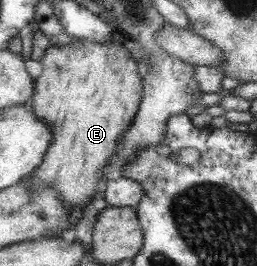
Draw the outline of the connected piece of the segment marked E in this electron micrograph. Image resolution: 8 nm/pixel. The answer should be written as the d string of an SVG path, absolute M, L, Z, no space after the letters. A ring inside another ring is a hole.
M77 40L74 44L48 46L45 49L44 55L42 55L42 59L40 59L40 63L41 73L34 80L33 100L28 106L44 124L48 124L53 129L53 141L50 141L50 145L41 159L41 164L29 174L30 182L32 182L32 186L52 186L52 188L57 190L62 198L62 202L68 206L68 215L72 214L72 210L74 210L74 214L81 213L84 207L86 207L86 204L90 203L90 200L93 199L95 193L100 189L102 175L105 173L106 165L112 160L112 155L116 152L118 140L122 139L122 134L133 123L134 113L139 108L138 103L141 103L142 95L144 95L144 85L141 81L142 77L137 72L137 62L134 61L134 58L130 57L130 54L122 46L116 44L116 42L97 44L88 40Z

